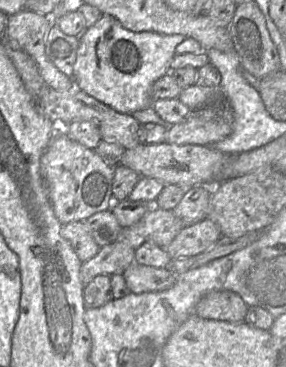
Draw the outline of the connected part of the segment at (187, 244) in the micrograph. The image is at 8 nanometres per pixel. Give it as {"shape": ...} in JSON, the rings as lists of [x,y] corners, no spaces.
{"shape":[[[205,218],[184,227],[166,247],[171,259],[196,256],[211,248],[222,236],[218,225]]]}

